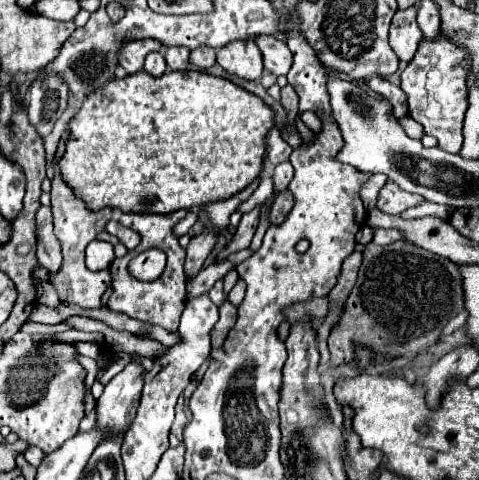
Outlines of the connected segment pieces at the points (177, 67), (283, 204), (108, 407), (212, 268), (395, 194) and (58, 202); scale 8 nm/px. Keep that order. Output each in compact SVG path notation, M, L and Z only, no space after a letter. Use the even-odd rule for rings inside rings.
M167 47L165 61L171 71L185 71L189 69L189 49L185 47Z
M285 189L285 191L281 191L281 193L277 195L277 199L275 199L273 207L271 207L271 215L269 215L271 225L281 223L281 219L283 219L285 215L289 215L289 207L293 207L293 197L291 197L289 191Z
M131 361L119 375L115 375L103 389L103 395L97 401L97 427L105 427L107 435L113 435L121 429L127 429L137 411L141 397L141 379L143 365Z
M221 261L221 263L215 263L215 265L209 265L207 269L199 271L187 285L187 297L195 297L195 295L201 295L201 293L209 293L209 289L213 287L213 283L217 279L223 279L231 269L235 269L233 263L229 261Z
M387 181L377 197L377 209L387 213L387 215L401 215L405 209L415 207L421 203L421 195L413 195L413 193L405 193L401 191L395 183Z
M57 173L53 179L53 189L51 189L51 203L53 203L53 223L55 223L55 235L61 241L63 247L63 267L59 273L51 273L53 287L57 289L59 297L67 303L75 303L81 308L97 309L101 307L101 297L103 293L111 287L111 273L105 271L89 271L85 267L85 247L89 241L97 237L99 231L105 229L105 223L111 219L113 209L101 209L101 211L89 211L81 199L75 197L75 193L65 187L65 181Z

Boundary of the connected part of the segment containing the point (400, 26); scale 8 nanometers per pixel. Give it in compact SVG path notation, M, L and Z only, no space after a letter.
M417 7L397 11L389 31L389 45L399 61L409 63L419 47L421 29L417 25Z

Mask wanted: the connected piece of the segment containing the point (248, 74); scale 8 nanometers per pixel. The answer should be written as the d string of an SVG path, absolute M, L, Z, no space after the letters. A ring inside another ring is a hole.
M253 39L233 41L217 51L217 63L231 75L255 81L263 75L263 55Z

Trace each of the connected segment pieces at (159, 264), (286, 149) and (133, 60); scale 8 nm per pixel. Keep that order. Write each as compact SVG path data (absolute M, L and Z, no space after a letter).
M149 249L132 259L128 269L135 278L148 282L161 277L165 263L167 255L161 249Z
M275 125L269 132L267 137L267 144L269 153L267 153L267 159L269 161L287 161L289 155L291 155L291 147L281 139L281 130Z
M137 39L137 41L127 41L119 49L119 65L127 73L137 73L143 69L143 61L149 53L159 51L161 43L155 39Z

